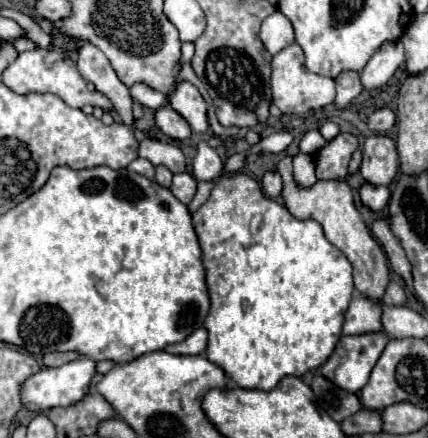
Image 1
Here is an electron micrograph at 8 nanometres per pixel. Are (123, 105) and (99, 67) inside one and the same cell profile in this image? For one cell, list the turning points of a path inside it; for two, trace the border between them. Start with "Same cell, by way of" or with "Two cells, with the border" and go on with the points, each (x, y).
Same cell, by way of (109, 86)

